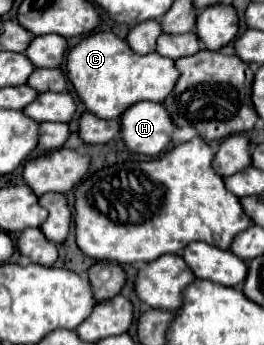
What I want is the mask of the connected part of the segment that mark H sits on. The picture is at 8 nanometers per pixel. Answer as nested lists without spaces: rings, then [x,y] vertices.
[[[142,101],[132,105],[120,119],[120,135],[122,141],[128,145],[130,151],[134,153],[142,153],[142,155],[150,155],[150,157],[158,157],[164,155],[170,147],[172,147],[172,135],[176,131],[176,125],[172,125],[168,111],[160,105],[160,103],[152,103],[152,101]]]

